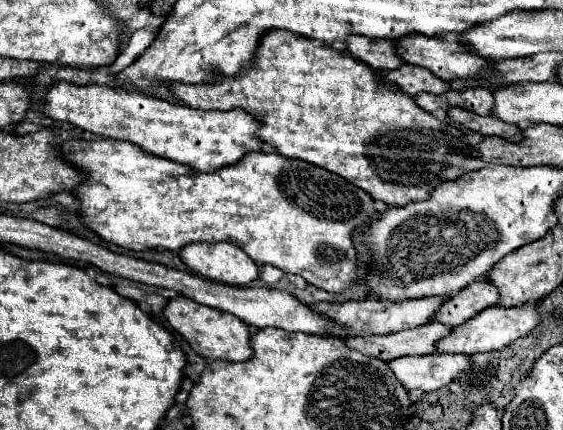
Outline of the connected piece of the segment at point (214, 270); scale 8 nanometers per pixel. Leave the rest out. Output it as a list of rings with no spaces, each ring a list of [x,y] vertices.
[[[191,243],[179,251],[179,257],[191,271],[217,283],[245,287],[259,277],[259,269],[253,263],[253,259],[245,251],[241,251],[237,245],[231,245],[231,243]]]

